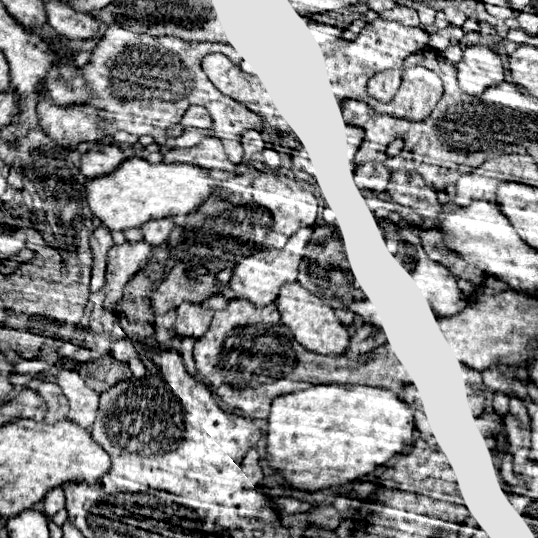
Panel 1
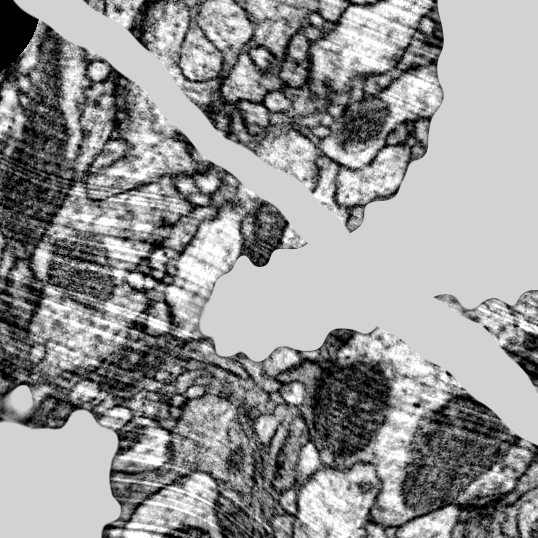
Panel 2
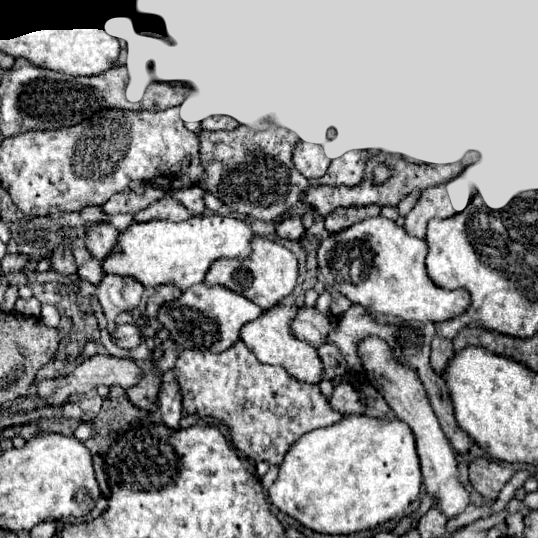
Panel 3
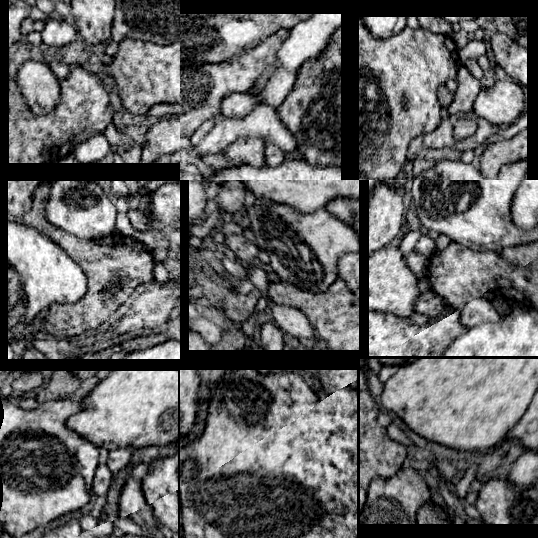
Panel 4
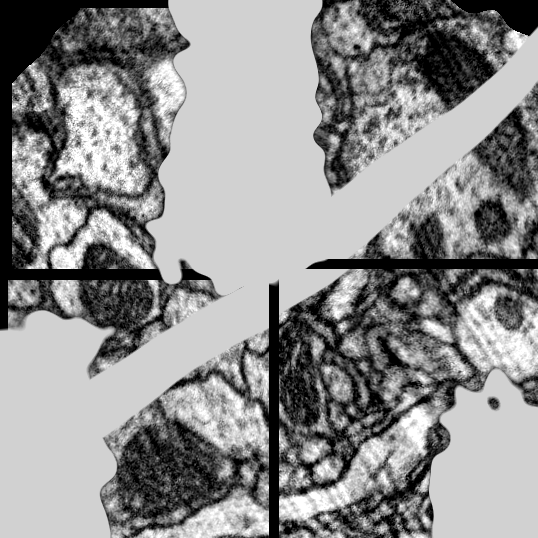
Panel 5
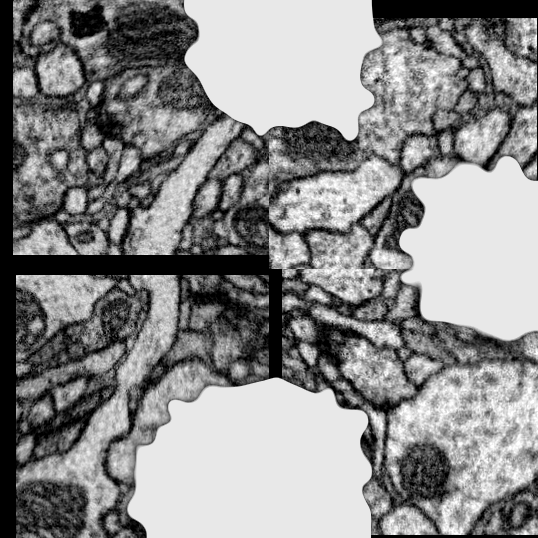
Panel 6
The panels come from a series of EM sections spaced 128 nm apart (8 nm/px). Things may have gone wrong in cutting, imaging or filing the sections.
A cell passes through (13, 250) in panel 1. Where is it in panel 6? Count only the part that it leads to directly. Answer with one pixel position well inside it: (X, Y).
(90, 241)

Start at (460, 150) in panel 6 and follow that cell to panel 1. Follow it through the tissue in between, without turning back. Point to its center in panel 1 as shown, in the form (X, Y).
(481, 66)

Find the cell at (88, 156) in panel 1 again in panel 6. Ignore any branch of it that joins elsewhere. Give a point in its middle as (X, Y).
(207, 198)

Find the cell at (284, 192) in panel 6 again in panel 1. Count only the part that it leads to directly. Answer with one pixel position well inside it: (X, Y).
(136, 194)

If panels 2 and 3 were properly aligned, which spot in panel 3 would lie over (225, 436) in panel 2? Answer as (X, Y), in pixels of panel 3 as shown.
(21, 355)

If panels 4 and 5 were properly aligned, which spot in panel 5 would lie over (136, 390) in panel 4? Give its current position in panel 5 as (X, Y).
(528, 359)

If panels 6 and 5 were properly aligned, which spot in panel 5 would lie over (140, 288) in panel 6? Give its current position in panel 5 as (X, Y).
(434, 444)

